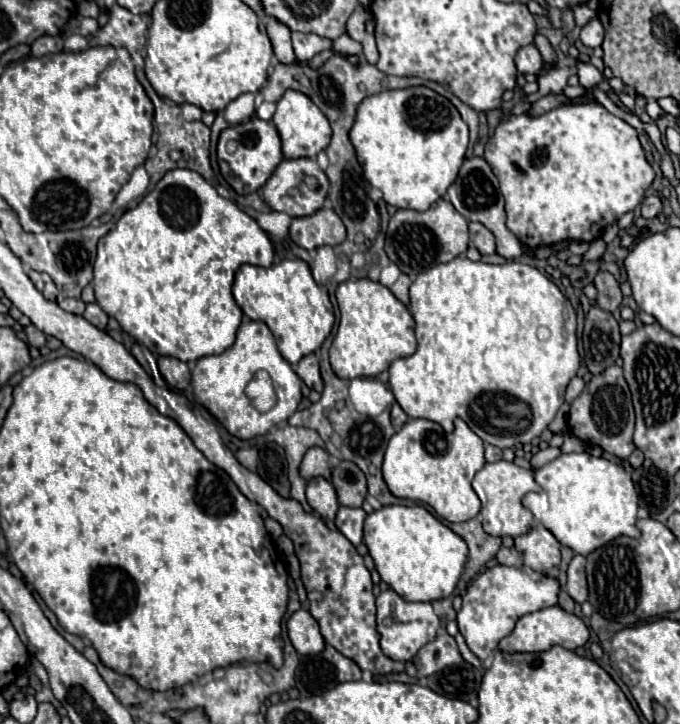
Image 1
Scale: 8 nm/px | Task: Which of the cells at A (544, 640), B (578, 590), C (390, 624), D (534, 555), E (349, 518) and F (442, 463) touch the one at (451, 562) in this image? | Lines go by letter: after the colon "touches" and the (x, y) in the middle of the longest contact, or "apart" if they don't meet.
A: apart
B: apart
C: touches (408, 599)
D: apart
E: touches (362, 528)
F: touches (433, 512)

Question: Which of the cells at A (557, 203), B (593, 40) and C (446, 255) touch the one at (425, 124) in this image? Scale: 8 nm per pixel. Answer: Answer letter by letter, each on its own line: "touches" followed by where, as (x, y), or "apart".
A: apart
B: apart
C: touches (424, 209)

